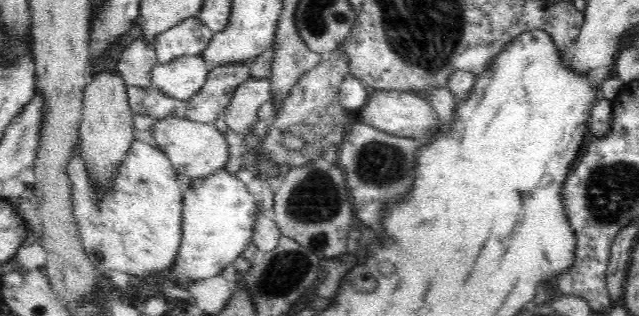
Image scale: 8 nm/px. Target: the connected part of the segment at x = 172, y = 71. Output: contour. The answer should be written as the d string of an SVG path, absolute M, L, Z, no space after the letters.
M201 54L179 56L167 64L153 66L152 85L166 95L188 101L204 88L209 70Z

